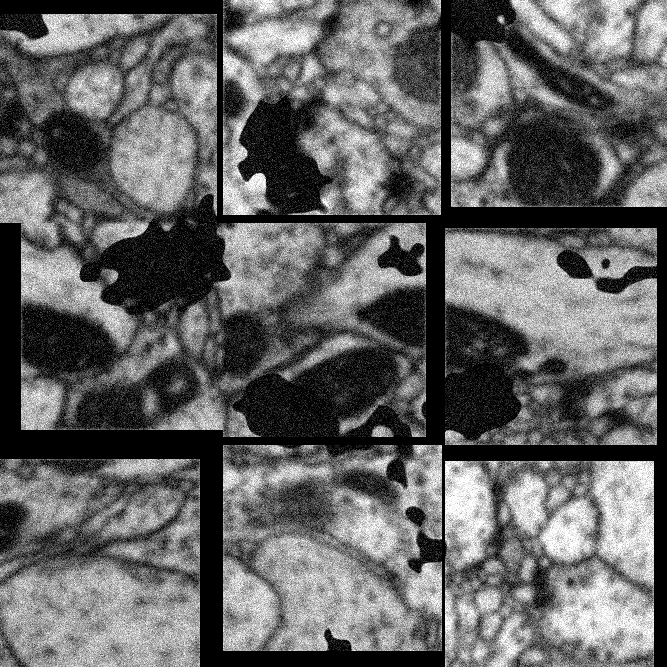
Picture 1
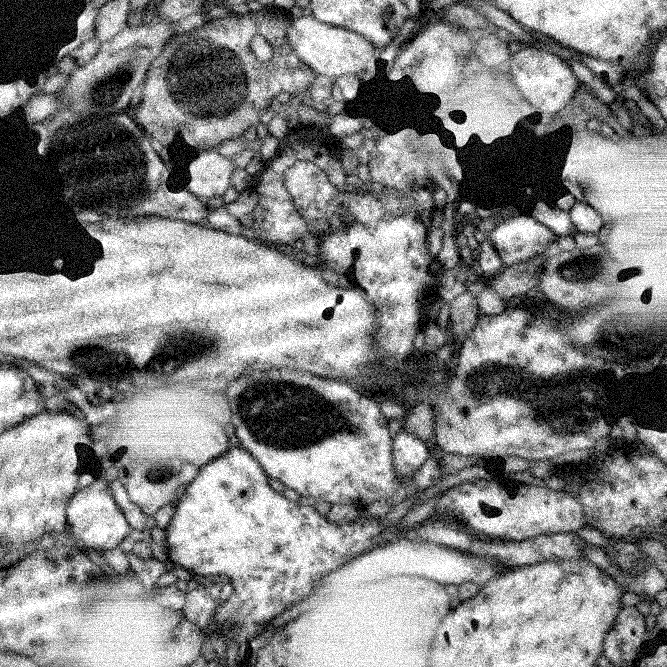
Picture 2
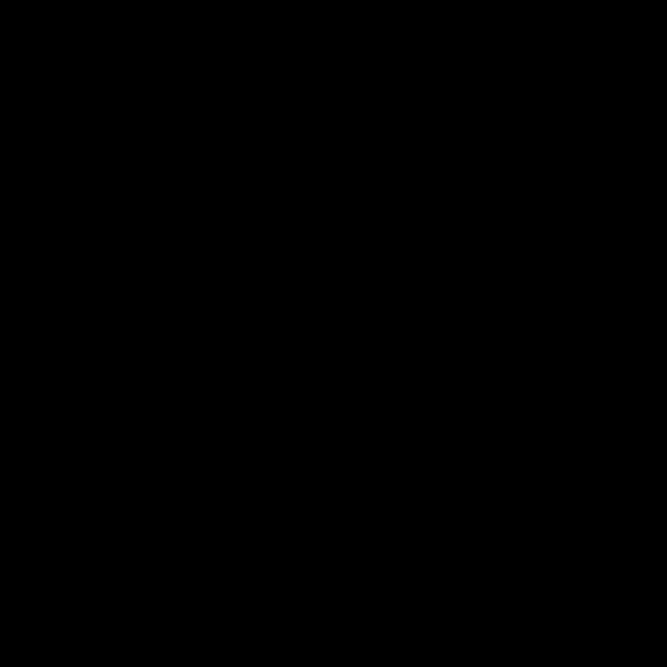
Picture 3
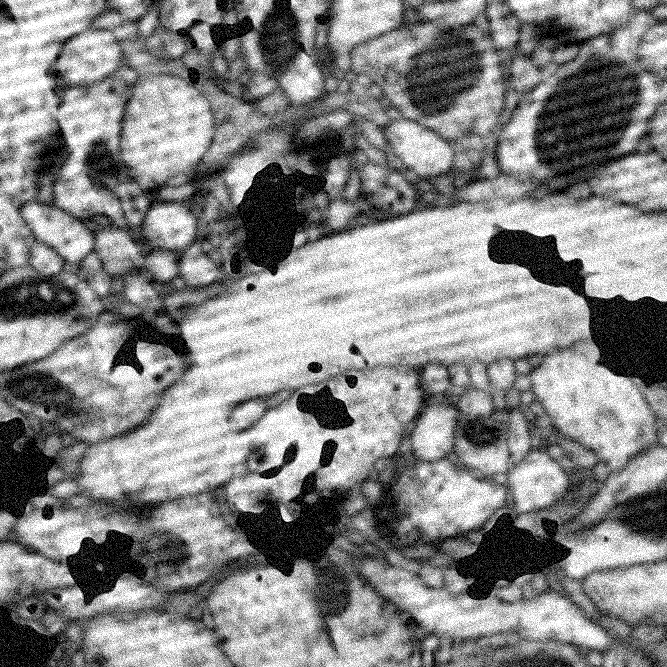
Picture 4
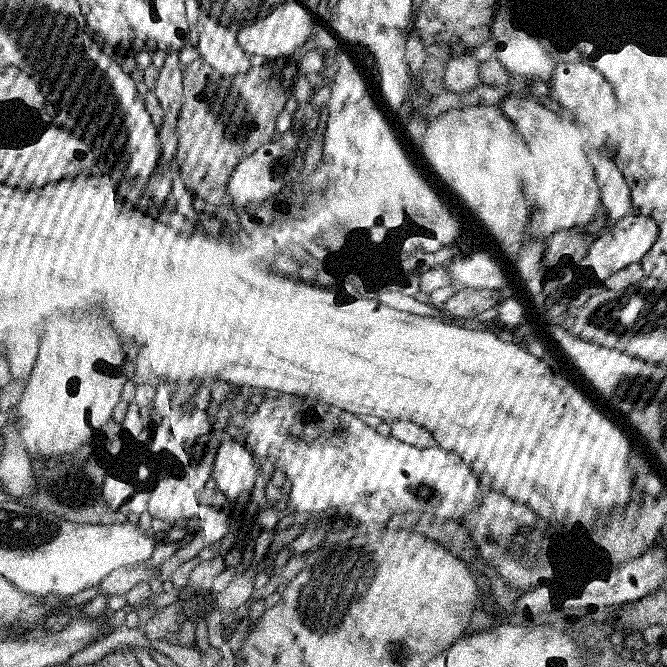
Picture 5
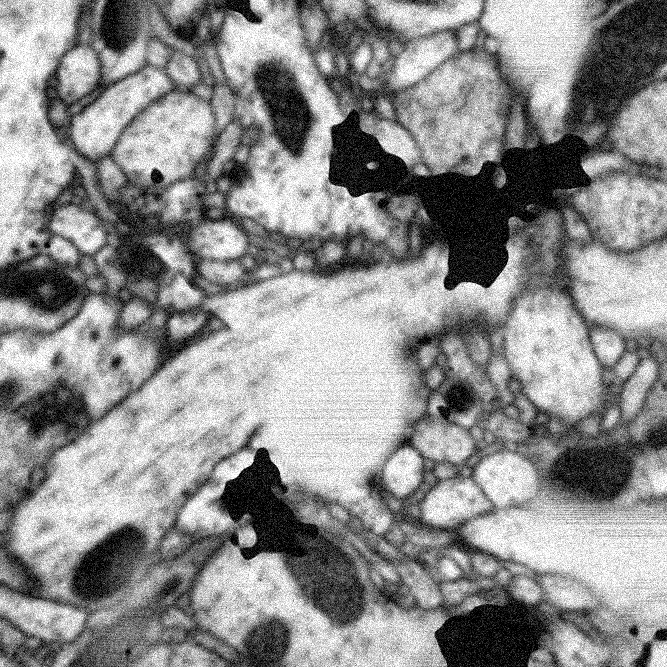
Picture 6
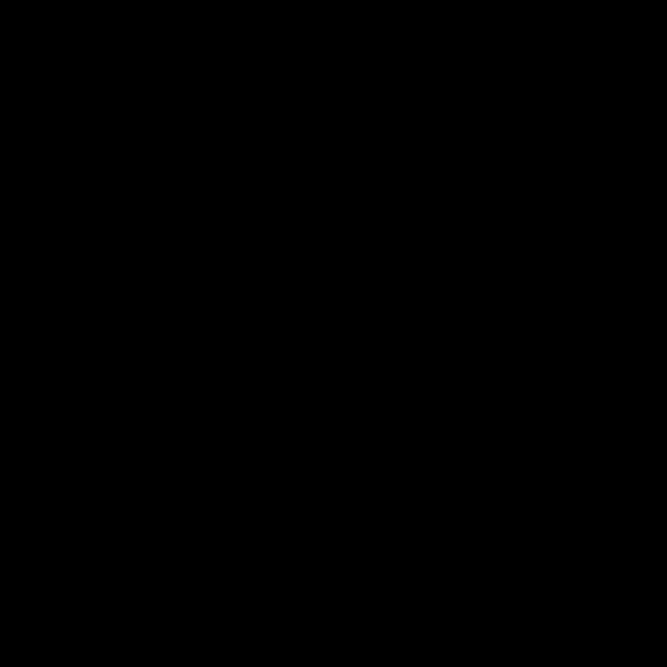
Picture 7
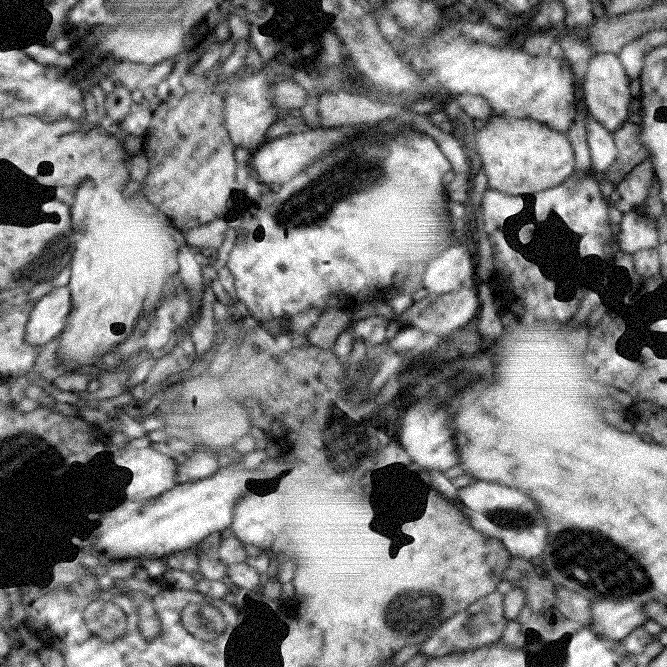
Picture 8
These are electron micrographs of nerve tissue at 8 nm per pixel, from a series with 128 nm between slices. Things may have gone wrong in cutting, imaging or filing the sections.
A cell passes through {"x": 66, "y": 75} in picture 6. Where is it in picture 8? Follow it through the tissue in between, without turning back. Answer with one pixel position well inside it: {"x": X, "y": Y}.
{"x": 605, "y": 89}

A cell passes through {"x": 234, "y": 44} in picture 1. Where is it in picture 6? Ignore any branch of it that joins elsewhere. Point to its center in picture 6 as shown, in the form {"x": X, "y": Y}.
{"x": 412, "y": 20}

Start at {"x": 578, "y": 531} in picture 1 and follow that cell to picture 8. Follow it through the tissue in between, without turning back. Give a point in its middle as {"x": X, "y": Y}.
{"x": 143, "y": 472}

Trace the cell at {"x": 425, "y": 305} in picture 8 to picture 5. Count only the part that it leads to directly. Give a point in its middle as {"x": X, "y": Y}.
{"x": 468, "y": 304}

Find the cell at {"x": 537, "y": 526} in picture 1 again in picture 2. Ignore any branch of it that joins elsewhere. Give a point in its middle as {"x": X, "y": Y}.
{"x": 153, "y": 484}

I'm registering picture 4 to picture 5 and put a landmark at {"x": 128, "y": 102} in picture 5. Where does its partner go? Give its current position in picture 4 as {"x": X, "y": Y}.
{"x": 552, "y": 89}

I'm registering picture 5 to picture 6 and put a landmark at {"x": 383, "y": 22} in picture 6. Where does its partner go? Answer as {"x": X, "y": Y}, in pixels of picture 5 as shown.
{"x": 277, "y": 32}

